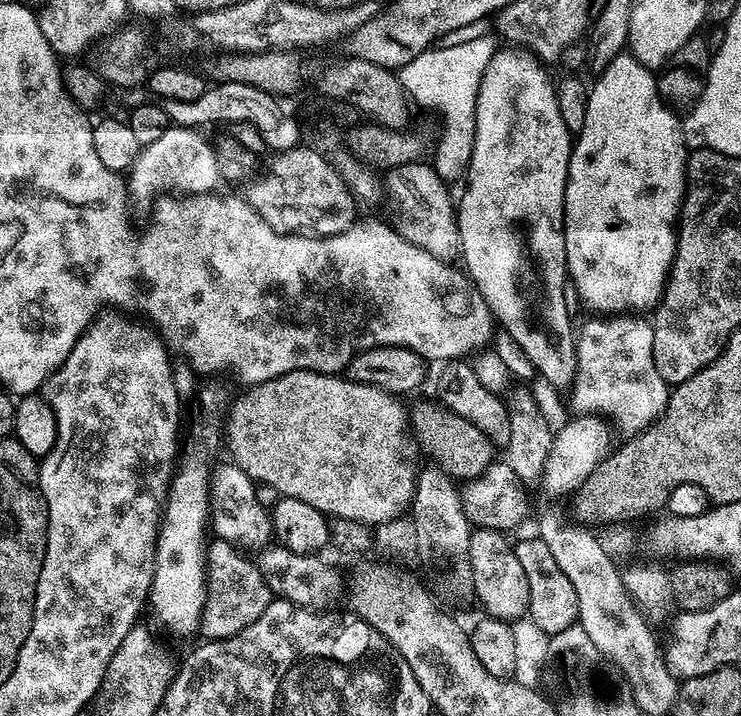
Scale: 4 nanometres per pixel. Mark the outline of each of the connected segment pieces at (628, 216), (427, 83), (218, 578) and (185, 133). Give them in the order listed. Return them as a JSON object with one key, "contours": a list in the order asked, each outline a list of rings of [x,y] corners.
{"contours":[[[[621,54],[613,58],[604,70],[596,76],[596,85],[591,85],[588,101],[586,102],[586,114],[582,122],[582,130],[575,133],[570,162],[568,163],[568,177],[566,178],[566,190],[564,191],[564,241],[566,242],[566,262],[568,270],[567,279],[571,287],[575,288],[580,296],[580,303],[585,309],[594,308],[608,312],[611,310],[644,310],[651,309],[657,303],[658,297],[664,288],[672,258],[676,254],[676,233],[680,204],[684,201],[686,181],[684,168],[688,164],[690,151],[684,143],[684,130],[681,117],[675,116],[673,109],[661,96],[656,85],[656,76],[653,69],[642,66],[630,54]]],[[[485,35],[451,48],[433,46],[400,68],[396,76],[401,89],[414,104],[442,112],[442,141],[436,146],[432,165],[440,179],[448,184],[459,183],[467,177],[477,132],[477,95],[482,76],[496,51],[496,45],[490,39]]],[[[219,538],[209,543],[206,553],[208,589],[200,619],[200,632],[210,640],[225,640],[250,626],[270,606],[274,599],[266,578],[262,578],[260,565],[255,559],[247,560],[245,553],[230,542]]],[[[170,126],[162,138],[157,138],[155,142],[143,145],[133,162],[130,171],[126,176],[126,184],[130,189],[131,195],[152,196],[155,192],[168,192],[164,194],[187,194],[191,196],[202,196],[213,191],[215,184],[221,183],[218,174],[218,158],[216,157],[215,147],[195,128],[178,128]]]]}

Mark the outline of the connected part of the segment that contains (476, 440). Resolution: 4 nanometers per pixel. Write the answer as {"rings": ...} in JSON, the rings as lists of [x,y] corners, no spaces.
{"rings":[[[424,406],[412,408],[410,424],[414,429],[415,439],[419,447],[430,452],[436,460],[435,467],[443,470],[447,476],[457,482],[467,482],[479,478],[494,463],[494,446],[474,422],[466,422],[466,418],[458,418],[458,414],[448,411],[443,406],[428,409]]]}

